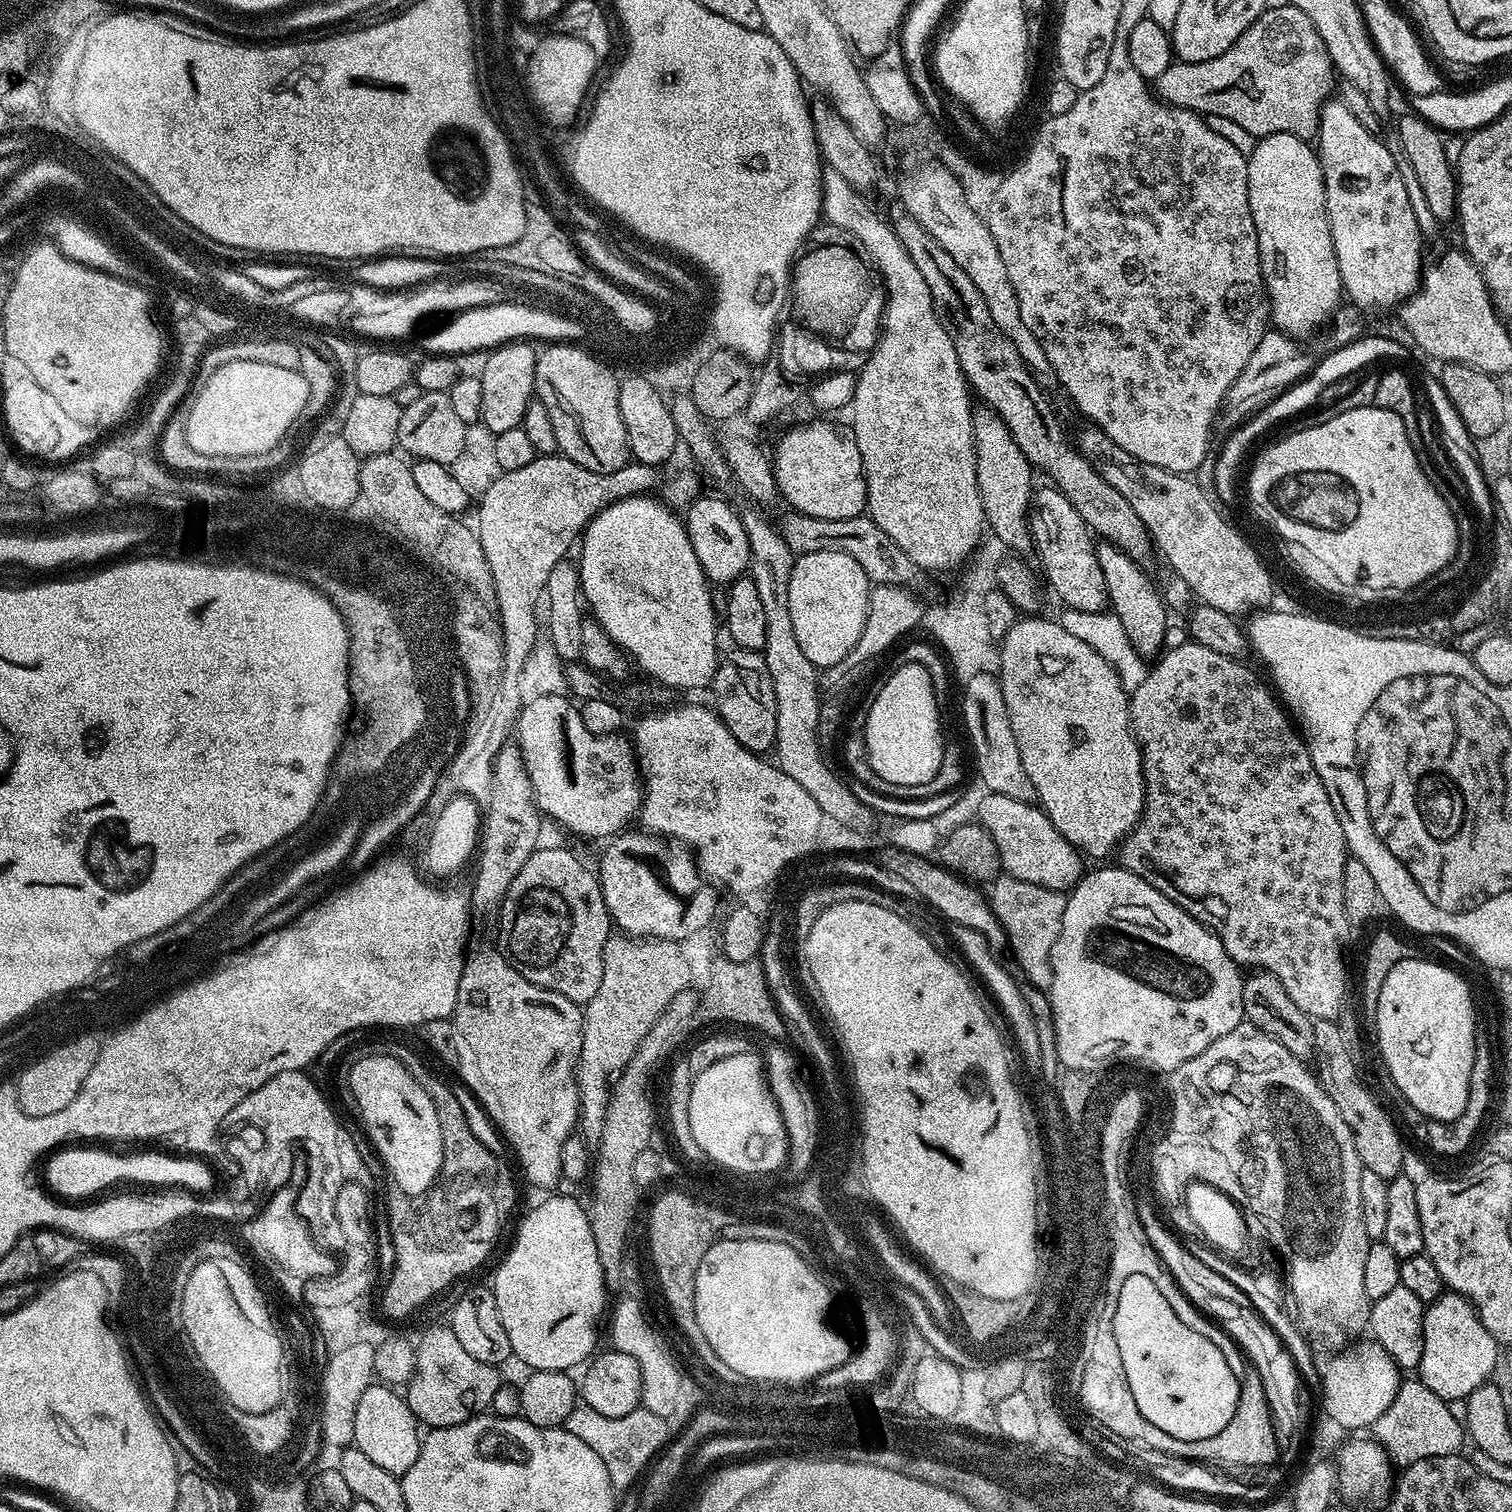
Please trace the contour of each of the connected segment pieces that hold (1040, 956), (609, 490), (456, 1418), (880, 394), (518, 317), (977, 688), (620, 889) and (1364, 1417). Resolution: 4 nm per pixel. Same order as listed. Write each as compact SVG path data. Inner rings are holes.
M1001 874L992 881L987 898L997 922L1004 927L1011 959L1024 971L1029 984L1045 990L1051 989L1052 951L1062 930L1067 895L1046 886L1034 886L1034 882L1022 882L1022 878Z
M553 454L551 456L537 455L534 462L530 462L527 466L522 466L521 469L503 472L499 478L492 482L490 488L488 488L479 497L478 502L480 506L478 508L478 526L476 525L476 533L480 540L483 553L486 556L487 565L490 566L491 576L494 578L495 584L495 607L498 606L498 622L505 624L507 630L507 642L508 642L508 660L511 667L520 665L523 661L524 655L535 652L536 650L536 638L538 636L538 624L536 622L536 602L540 596L543 595L547 582L549 580L550 571L553 570L554 566L558 564L560 560L565 559L569 553L568 550L577 543L577 540L581 537L584 531L585 525L596 517L599 512L606 506L613 504L618 500L625 500L627 496L643 496L645 494L652 494L657 491L657 488L661 485L662 477L660 478L661 469L655 464L637 464L635 462L629 462L624 464L618 470L614 470L610 474L598 474L594 470L588 470L584 466L578 465L568 456L563 454Z
M450 1326L432 1328L416 1344L416 1365L412 1379L406 1385L406 1399L421 1425L428 1424L429 1429L458 1426L471 1416L479 1416L491 1409L494 1394L502 1383L500 1372L497 1365L473 1358L462 1342L454 1338Z
M829 167L823 169L820 190L823 219L837 224L857 240L855 243L870 257L884 285L884 315L878 339L856 376L856 389L850 405L850 427L858 442L858 454L862 458L866 478L867 515L920 569L957 565L967 561L977 551L976 543L980 540L980 531L985 531L986 521L976 477L972 425L974 400L964 371L960 368L954 342L950 342L950 334L936 316L926 278L922 278L918 266L914 266L914 258L906 254L906 246L898 242L898 234L894 234L891 224L881 213L879 216L875 206L864 197L867 195L861 189L850 186L838 170Z
M504 303L490 307L471 308L453 315L442 328L428 335L422 342L424 352L431 355L463 356L468 352L481 352L499 347L504 343L521 340L548 340L551 343L575 343L584 336L583 323L575 317L568 318L548 310L541 303Z
M993 673L980 674L965 681L962 712L964 728L968 731L968 740L972 743L972 752L976 755L976 772L985 784L985 789L994 794L1006 794L1018 798L1018 802L1033 803L1036 791L1034 782L1026 778L1026 769L1022 766L1022 754L1018 754L1018 742L1014 730L1010 730L1010 718L1002 698L1000 683Z
M625 830L609 839L600 856L598 879L602 898L608 907L613 925L621 933L633 938L655 938L657 940L675 940L684 942L688 932L696 932L708 924L708 907L715 902L713 889L696 888L698 868L693 857L680 856L681 845L669 842L663 836L657 836L647 830Z
M1373 1340L1355 1341L1329 1360L1322 1374L1321 1409L1341 1422L1345 1431L1371 1427L1395 1400L1402 1383L1401 1369Z

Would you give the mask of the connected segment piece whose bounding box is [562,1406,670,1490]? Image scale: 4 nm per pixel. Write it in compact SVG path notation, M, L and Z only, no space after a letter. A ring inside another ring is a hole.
M578 1406L562 1427L582 1438L582 1442L602 1458L602 1466L606 1466L606 1474L610 1474L610 1482L616 1490L630 1487L637 1479L636 1484L670 1440L670 1424L658 1414L650 1414L650 1410L643 1406L630 1414L622 1414L622 1418L606 1418L606 1414L598 1414L598 1410Z

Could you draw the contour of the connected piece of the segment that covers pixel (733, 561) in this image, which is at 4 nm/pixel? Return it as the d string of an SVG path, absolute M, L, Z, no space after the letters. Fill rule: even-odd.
M700 494L686 508L686 527L690 546L698 554L698 562L713 585L727 586L749 571L751 548L741 513L716 496Z

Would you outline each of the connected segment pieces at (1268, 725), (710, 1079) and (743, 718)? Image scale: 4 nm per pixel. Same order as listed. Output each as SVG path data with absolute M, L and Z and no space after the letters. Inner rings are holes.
M1182 642L1177 648L1168 648L1155 663L1151 665L1146 682L1142 682L1142 686L1138 686L1138 690L1130 693L1128 698L1128 713L1132 719L1132 735L1142 745L1144 754L1144 813L1140 816L1140 823L1133 828L1132 833L1124 837L1123 842L1120 843L1118 849L1119 867L1138 874L1138 878L1150 882L1150 886L1154 886L1154 890L1166 894L1166 898L1170 898L1170 902L1182 906L1182 910L1186 910L1186 914L1190 914L1198 923L1205 924L1222 942L1222 946L1226 946L1226 954L1230 954L1230 958L1237 966L1249 964L1249 969L1269 972L1277 976L1282 982L1282 986L1286 986L1286 994L1290 994L1290 998L1294 998L1294 1006L1298 1006L1298 1010L1302 1010L1313 1020L1336 1020L1339 1017L1340 1007L1344 1004L1344 995L1348 992L1348 972L1344 969L1344 939L1348 936L1350 921L1346 914L1346 902L1344 901L1344 871L1346 870L1346 862L1350 859L1350 853L1346 838L1342 834L1342 822L1338 822L1338 814L1334 814L1334 806L1330 806L1330 794L1326 794L1326 786L1322 786L1322 782L1318 778L1318 770L1314 770L1314 762L1308 753L1305 737L1294 727L1289 713L1282 707L1281 701L1274 695L1273 689L1267 683L1264 685L1246 665L1240 664L1244 662L1239 659L1226 654L1218 654L1218 650L1210 650L1210 646L1202 646L1195 642Z
M756 1052L736 1054L715 1062L696 1074L689 1094L690 1121L695 1138L717 1160L723 1160L725 1164L740 1169L768 1168L776 1172L780 1167L785 1167L788 1159L788 1135L784 1129L782 1114L768 1086L765 1061L758 1057Z
M732 650L728 657L721 659L716 666L716 676L712 679L710 693L716 699L714 711L720 720L738 738L744 748L757 754L768 754L773 751L775 731L778 718L774 682L771 680L770 670L760 652L745 652Z

